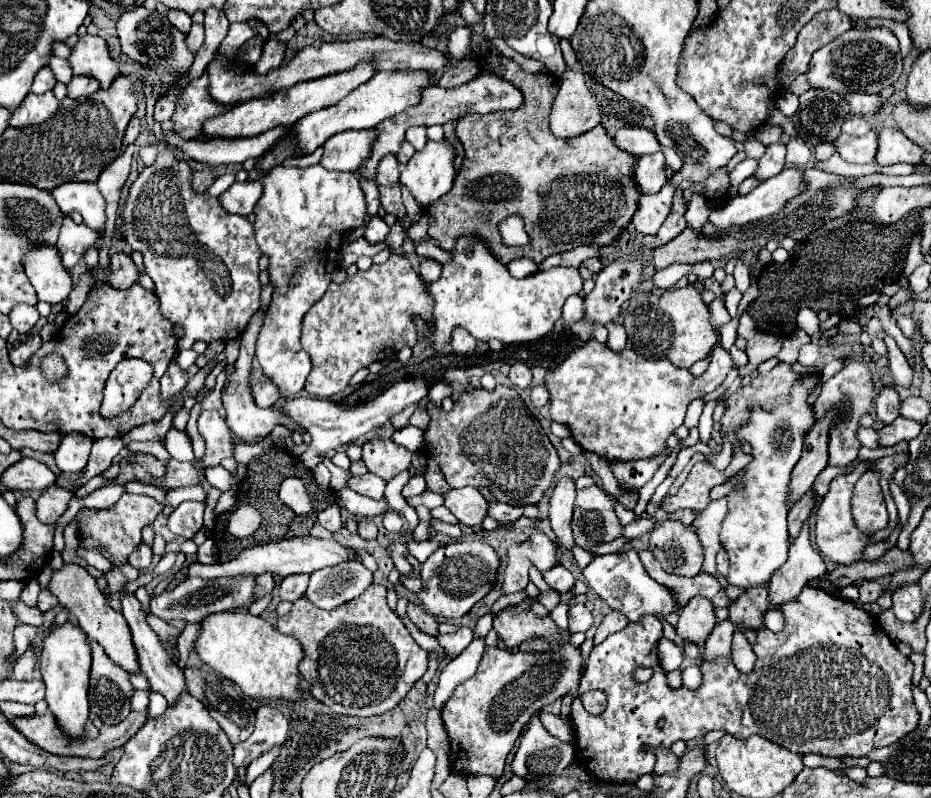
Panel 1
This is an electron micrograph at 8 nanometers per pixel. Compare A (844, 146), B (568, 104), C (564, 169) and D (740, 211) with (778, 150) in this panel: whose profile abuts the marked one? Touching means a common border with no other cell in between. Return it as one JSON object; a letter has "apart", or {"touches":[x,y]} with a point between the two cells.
{"A":"apart","B":"apart","C":"apart","D":{"touches":[773,175]}}

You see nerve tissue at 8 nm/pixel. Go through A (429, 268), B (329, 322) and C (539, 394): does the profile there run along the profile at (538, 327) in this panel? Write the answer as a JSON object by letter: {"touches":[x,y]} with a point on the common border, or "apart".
{"A":{"touches":[438,278]},"B":{"touches":[433,305]},"C":"apart"}

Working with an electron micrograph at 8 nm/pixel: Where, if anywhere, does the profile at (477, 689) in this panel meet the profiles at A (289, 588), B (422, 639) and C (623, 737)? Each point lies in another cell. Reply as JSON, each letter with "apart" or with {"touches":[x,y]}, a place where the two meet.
{"A":"apart","B":"apart","C":{"touches":[579,680]}}

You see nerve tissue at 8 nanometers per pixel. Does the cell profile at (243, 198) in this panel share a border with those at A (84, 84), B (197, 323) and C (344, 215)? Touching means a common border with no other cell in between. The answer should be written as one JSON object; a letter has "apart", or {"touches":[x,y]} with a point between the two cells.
{"A":"apart","B":{"touches":[229,211]},"C":{"touches":[260,196]}}

